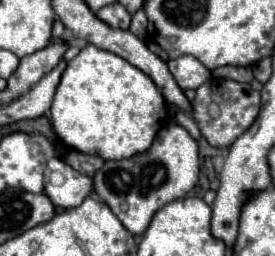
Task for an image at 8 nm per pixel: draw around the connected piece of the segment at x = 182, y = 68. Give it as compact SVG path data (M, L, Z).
M190 55L170 59L168 69L176 79L178 87L182 89L198 89L202 83L210 79L210 71L196 57L190 57Z

